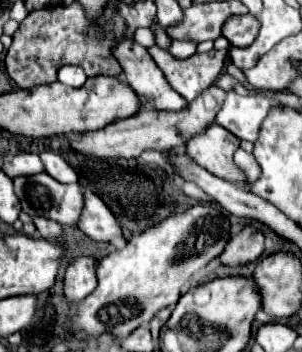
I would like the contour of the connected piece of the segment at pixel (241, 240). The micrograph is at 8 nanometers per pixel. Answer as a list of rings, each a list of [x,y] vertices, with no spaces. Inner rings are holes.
[[[247,225],[243,231],[233,235],[229,243],[225,245],[223,253],[219,255],[221,265],[225,267],[243,267],[247,263],[253,263],[263,253],[263,233],[251,225]]]

